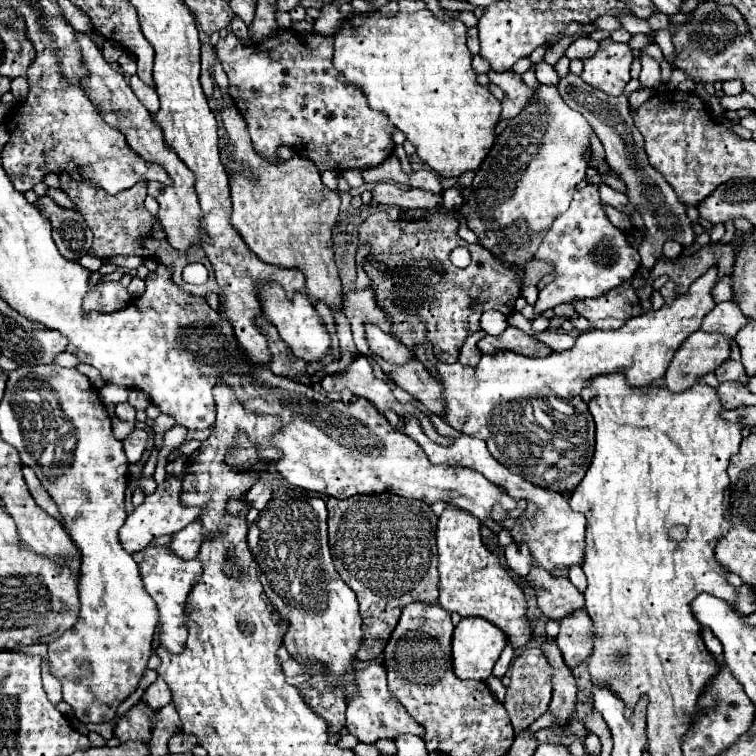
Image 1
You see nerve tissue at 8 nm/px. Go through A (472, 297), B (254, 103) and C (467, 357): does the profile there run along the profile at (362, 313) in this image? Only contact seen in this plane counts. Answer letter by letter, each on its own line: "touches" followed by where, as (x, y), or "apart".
A: touches (384, 310)
B: apart
C: apart

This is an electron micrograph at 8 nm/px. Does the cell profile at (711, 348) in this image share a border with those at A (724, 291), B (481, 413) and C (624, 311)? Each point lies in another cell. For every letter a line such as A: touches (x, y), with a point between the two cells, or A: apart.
A: apart
B: touches (677, 350)
C: apart

